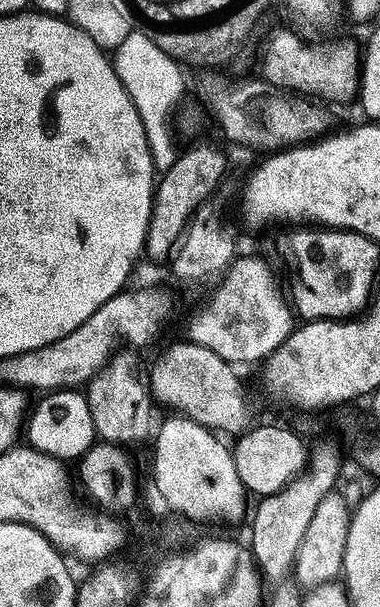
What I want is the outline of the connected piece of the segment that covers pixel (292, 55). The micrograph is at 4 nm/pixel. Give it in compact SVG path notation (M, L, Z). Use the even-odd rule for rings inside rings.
M281 29L278 33L273 33L269 37L269 42L265 45L265 54L261 57L261 73L260 76L266 81L269 85L273 86L274 90L277 91L293 91L289 89L295 89L296 94L299 95L309 95L305 93L321 93L321 97L325 101L349 101L358 96L359 93L359 49L356 49L353 45L333 45L330 49L312 49L307 42L303 41L301 38L296 37L289 29Z

